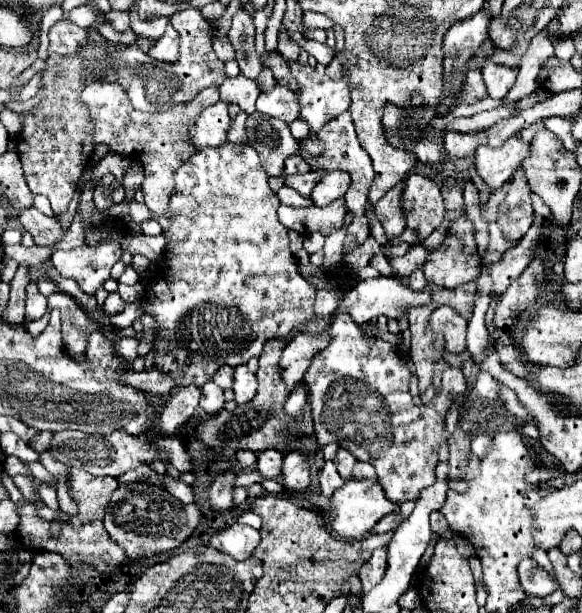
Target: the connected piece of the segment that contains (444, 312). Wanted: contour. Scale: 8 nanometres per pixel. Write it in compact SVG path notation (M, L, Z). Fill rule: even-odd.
M438 306L432 312L430 322L428 322L428 330L442 334L446 342L446 350L454 354L461 354L467 350L466 342L464 342L467 326L468 322L462 316L458 316L450 306ZM454 336L460 336L460 342L456 342Z

